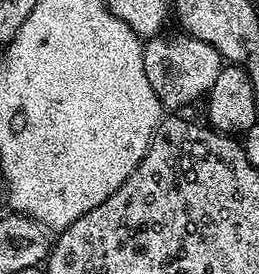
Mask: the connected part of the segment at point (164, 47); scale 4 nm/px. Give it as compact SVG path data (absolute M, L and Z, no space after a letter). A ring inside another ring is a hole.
M161 33L149 38L144 43L142 69L146 69L146 81L150 81L150 89L154 89L161 108L176 113L181 110L179 107L188 107L195 99L203 100L207 96L208 90L214 85L214 81L218 81L218 73L222 66L222 60L218 49L214 49L206 41L194 39L187 33L179 33L180 35L168 34Z

